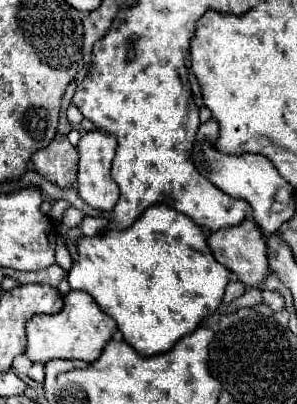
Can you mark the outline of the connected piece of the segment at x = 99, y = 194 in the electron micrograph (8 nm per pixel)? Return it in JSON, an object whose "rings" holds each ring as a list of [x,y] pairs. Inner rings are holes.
{"rings":[[[99,129],[87,131],[77,145],[79,151],[79,173],[77,173],[77,191],[85,203],[89,203],[93,209],[99,209],[103,213],[109,213],[117,199],[119,199],[119,187],[111,179],[111,161],[117,149],[117,139],[113,135],[107,135]]]}

